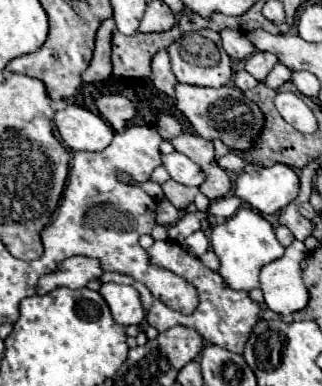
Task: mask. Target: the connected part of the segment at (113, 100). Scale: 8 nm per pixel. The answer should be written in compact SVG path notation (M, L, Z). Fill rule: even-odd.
M115 94L115 96L101 96L97 98L99 114L113 126L113 130L123 130L125 124L135 116L135 106L129 98Z

